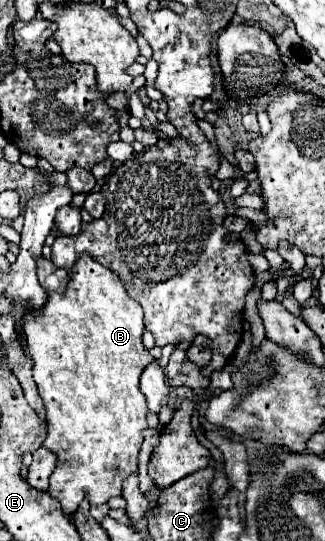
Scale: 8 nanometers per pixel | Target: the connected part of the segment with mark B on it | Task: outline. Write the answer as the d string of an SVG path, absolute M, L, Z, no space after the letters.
M80 254L72 278L64 294L48 294L46 306L38 314L24 316L26 350L34 360L32 378L46 406L48 434L44 448L56 452L56 468L50 476L48 494L56 498L68 518L74 516L78 504L86 498L90 506L106 504L114 496L122 496L124 480L138 470L138 452L146 426L146 400L138 380L144 368L154 360L142 344L142 308L132 300L118 276L92 260L90 254Z

